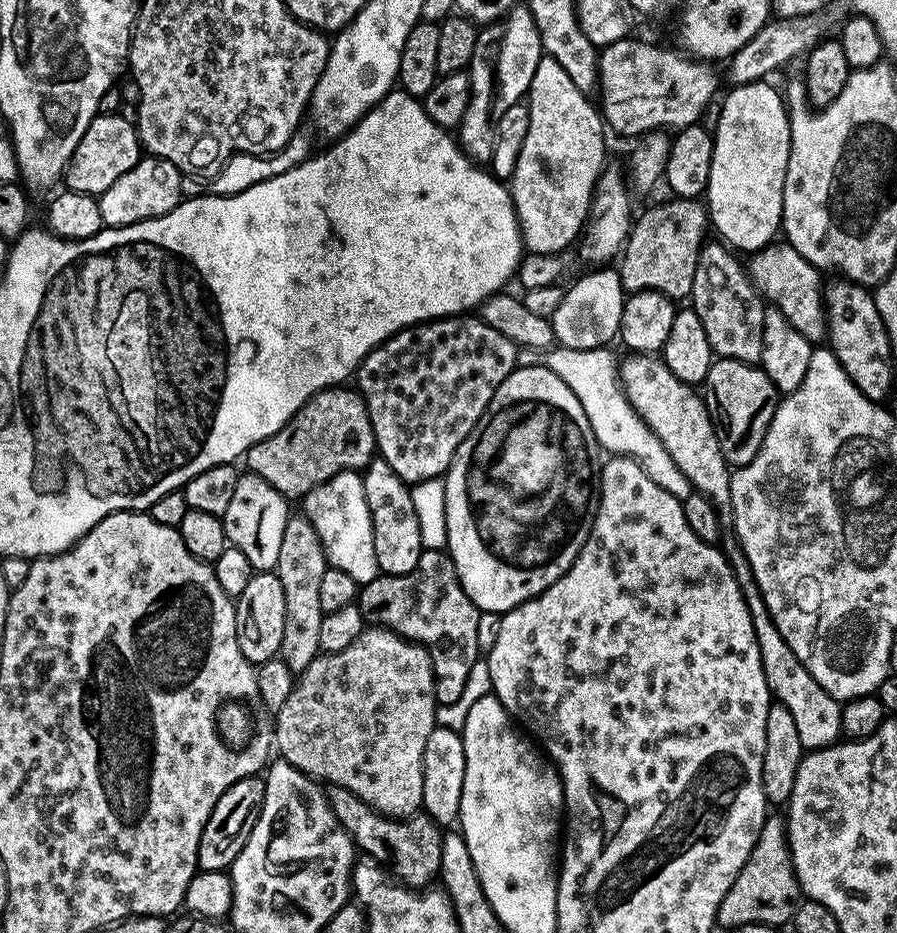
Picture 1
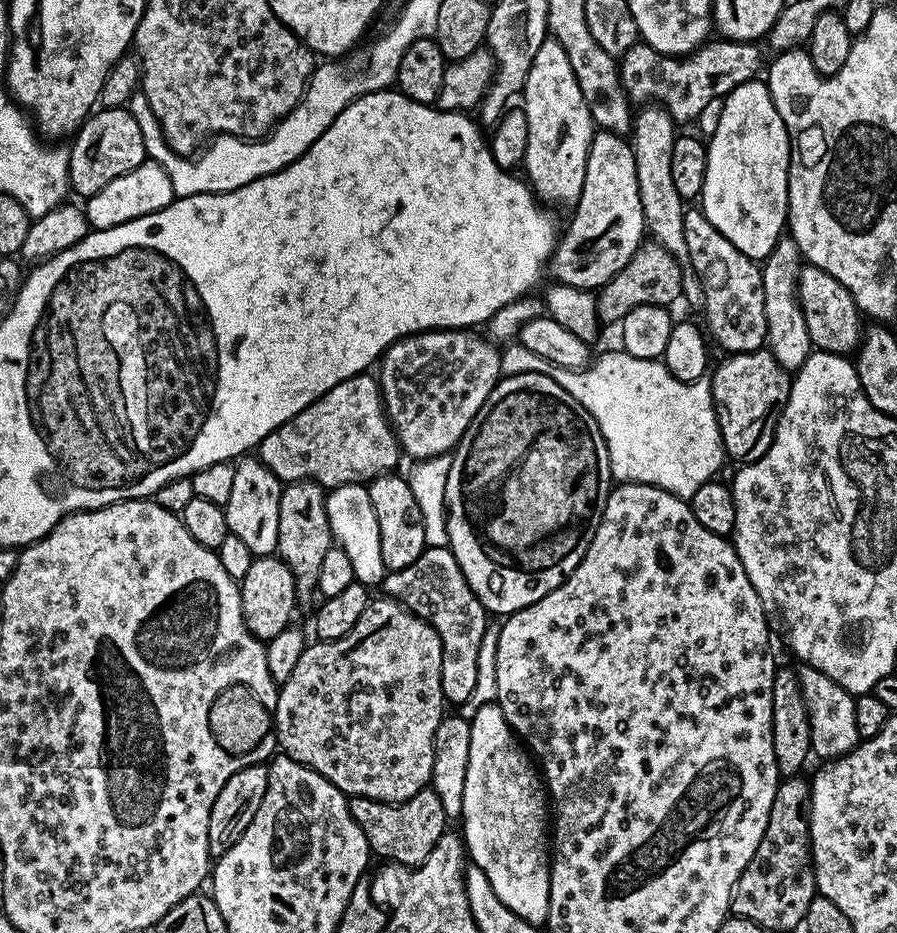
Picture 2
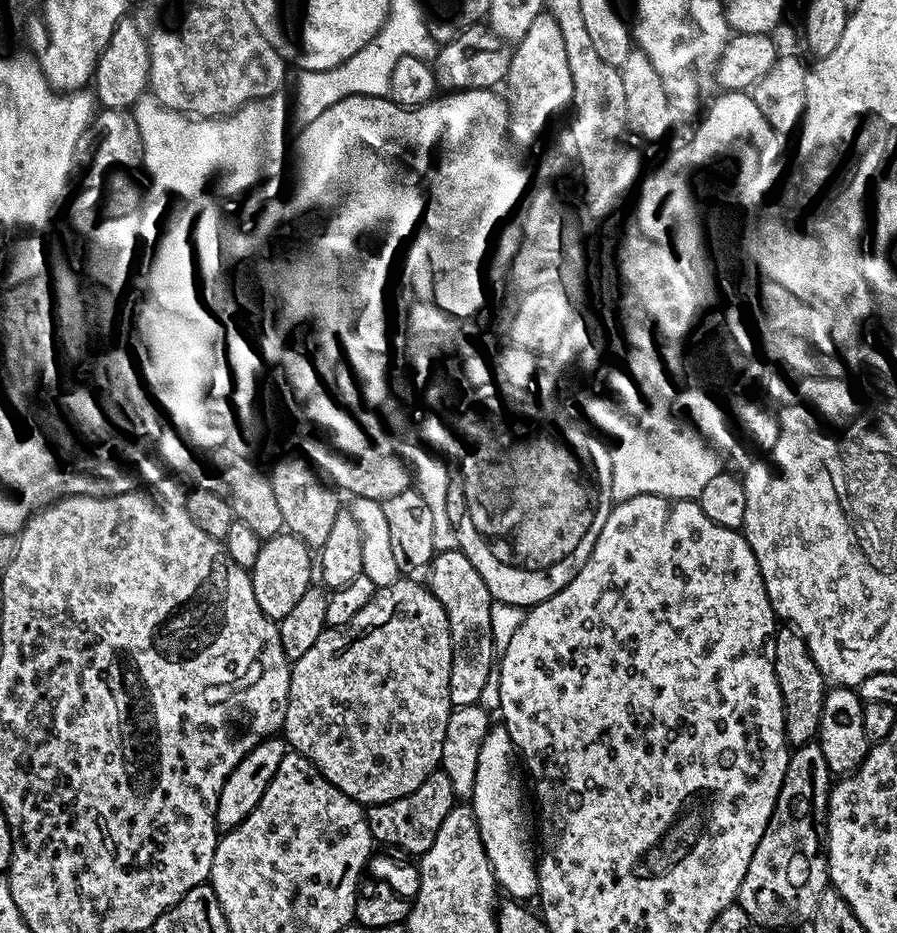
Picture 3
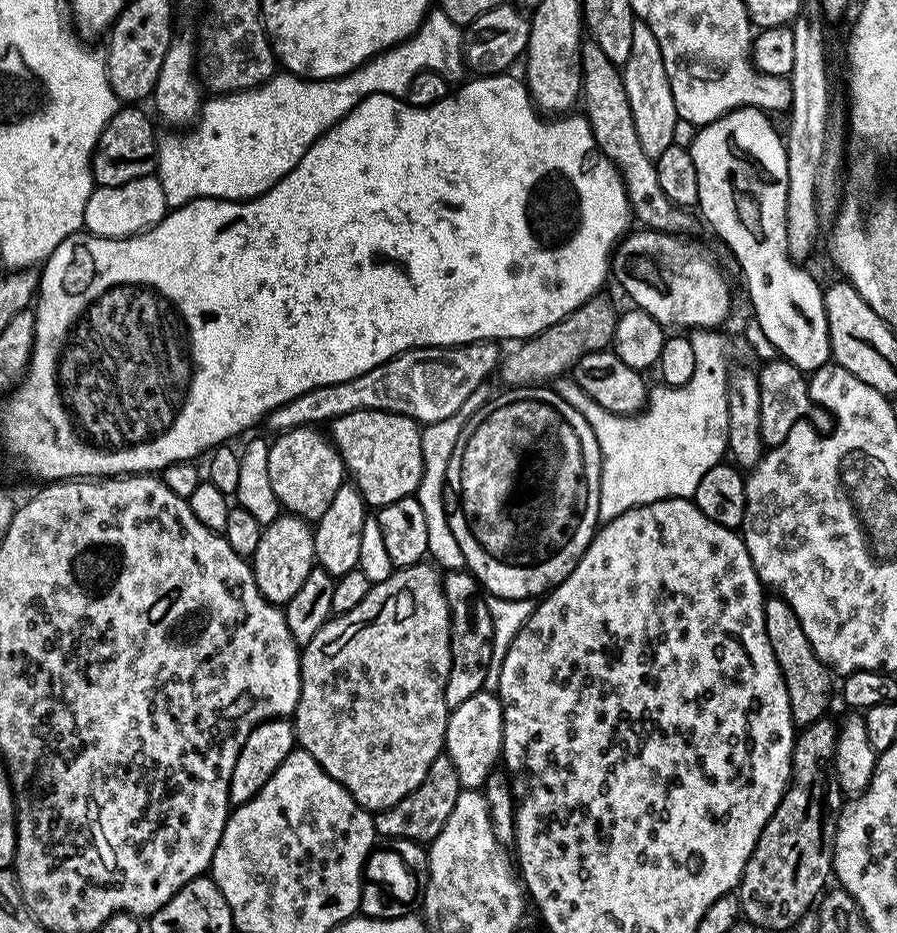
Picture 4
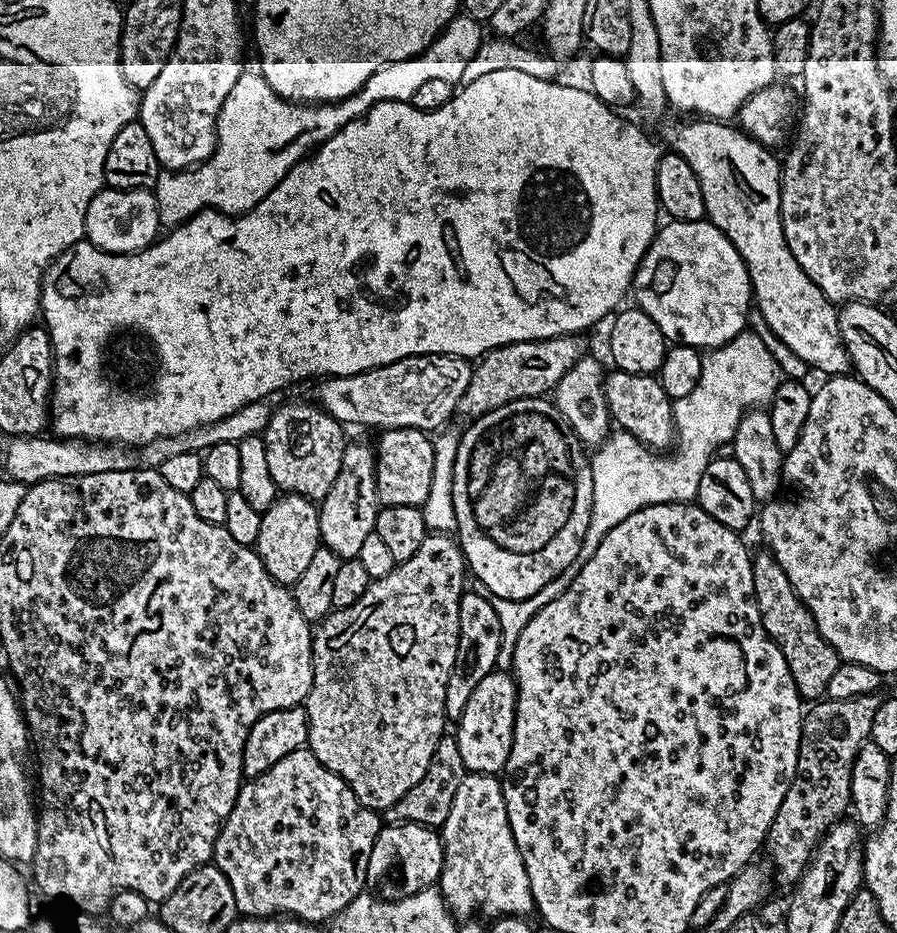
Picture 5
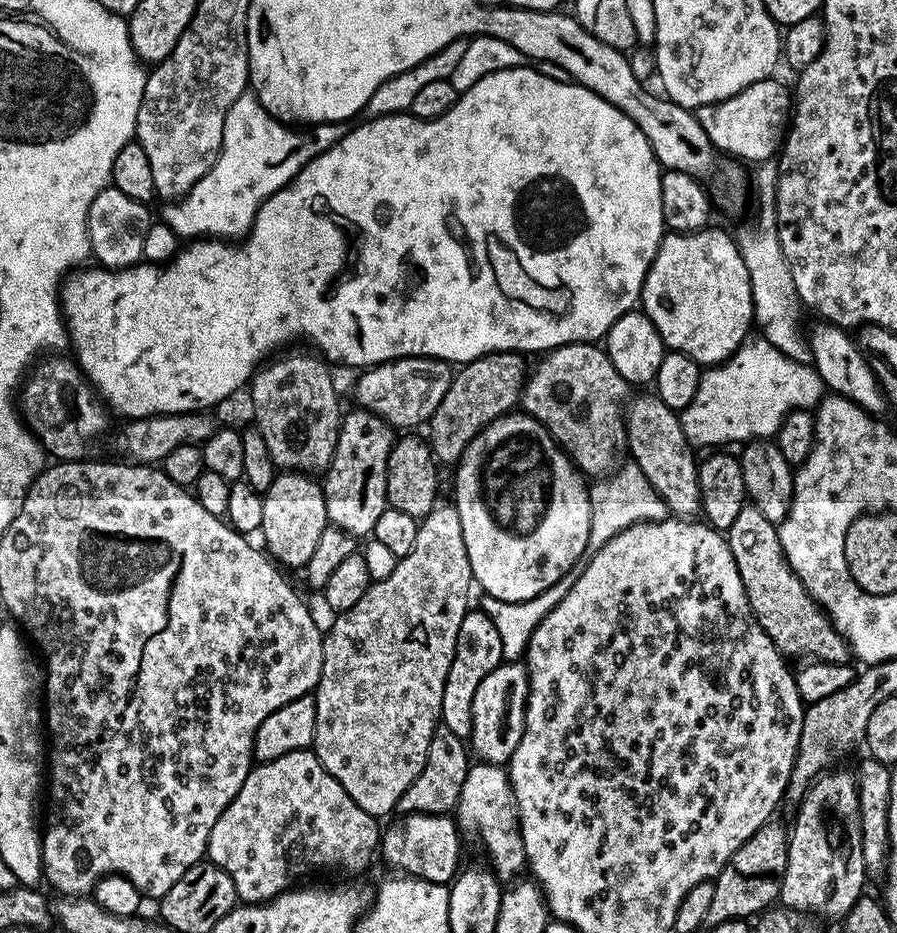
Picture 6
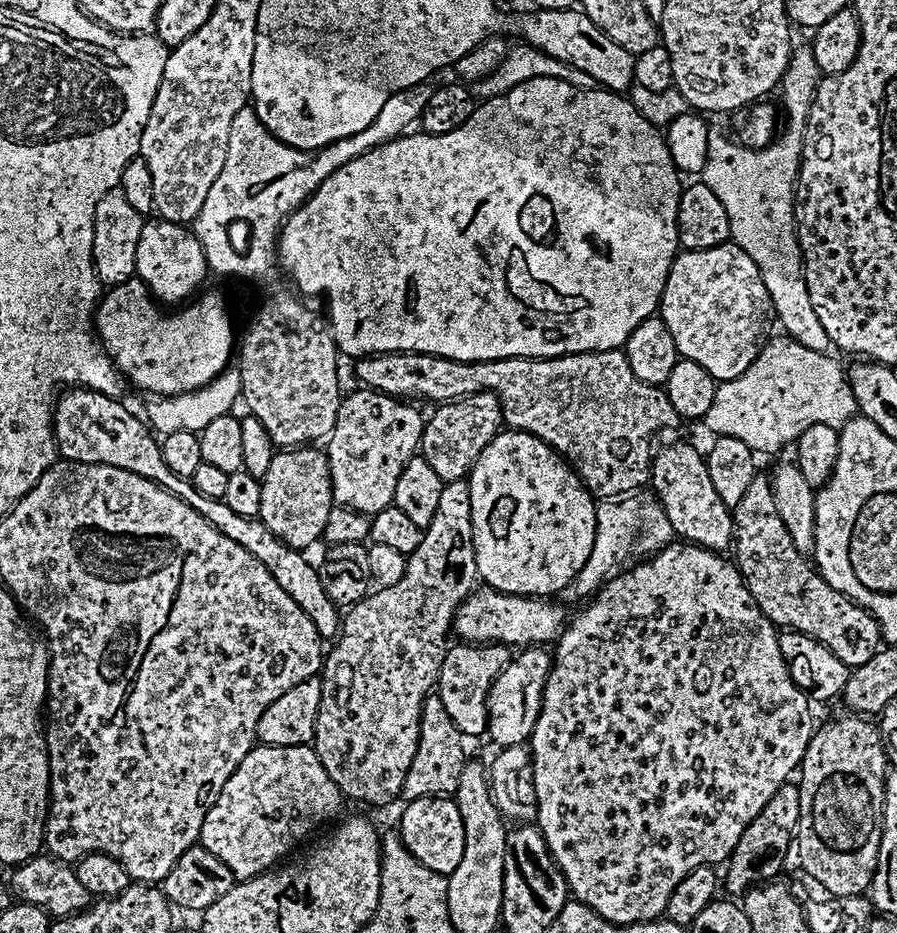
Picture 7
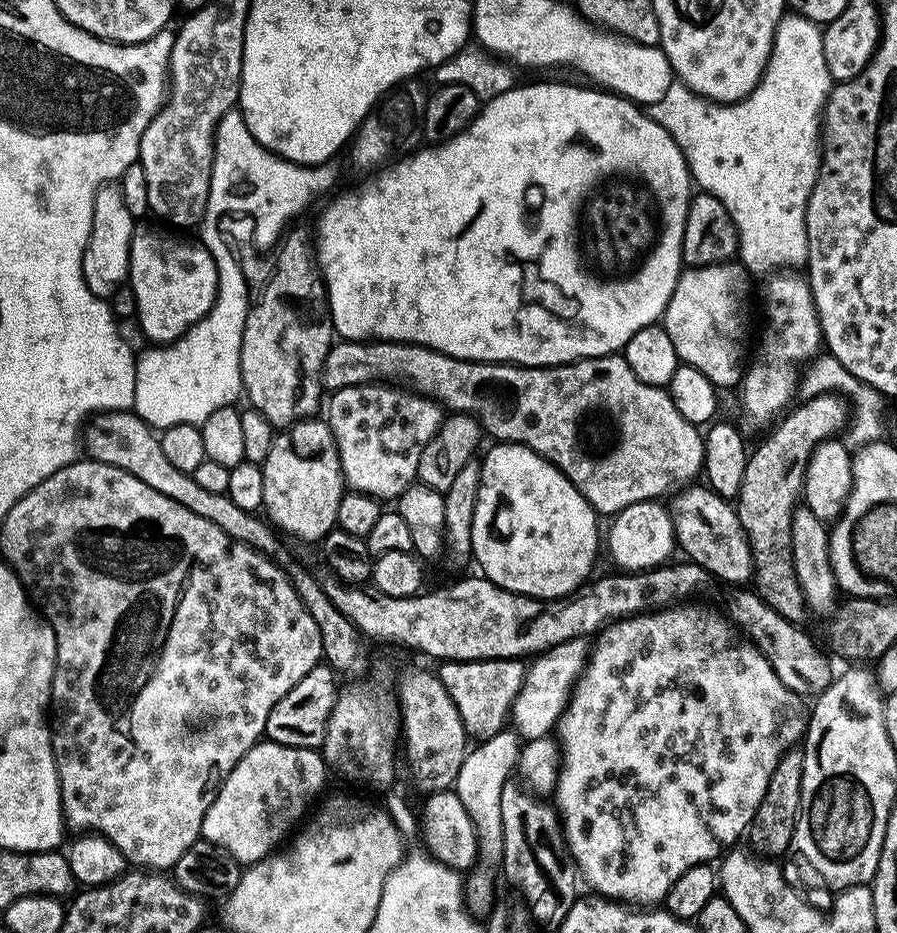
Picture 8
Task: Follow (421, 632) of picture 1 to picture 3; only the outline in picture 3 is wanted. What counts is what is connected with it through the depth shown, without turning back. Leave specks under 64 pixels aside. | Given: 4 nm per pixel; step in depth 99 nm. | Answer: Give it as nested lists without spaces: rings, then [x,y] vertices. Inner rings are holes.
[[[459,550],[436,552],[426,565],[426,587],[446,612],[452,639],[452,673],[450,698],[453,708],[479,704],[482,688],[494,666],[490,610],[493,603],[488,587],[470,562]]]

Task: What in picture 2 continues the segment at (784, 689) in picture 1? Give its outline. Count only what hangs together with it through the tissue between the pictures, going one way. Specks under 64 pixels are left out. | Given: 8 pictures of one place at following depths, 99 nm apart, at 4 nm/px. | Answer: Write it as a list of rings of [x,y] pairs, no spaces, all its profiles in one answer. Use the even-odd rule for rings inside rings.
[[[801,663],[799,667],[795,669],[795,674],[800,683],[808,715],[810,742],[812,743],[811,755],[813,757],[821,756],[819,759],[824,762],[845,756],[850,750],[854,750],[861,741],[854,719],[856,697],[842,686],[838,686],[838,682],[834,682],[834,678],[822,674],[822,670],[811,668],[806,663]]]

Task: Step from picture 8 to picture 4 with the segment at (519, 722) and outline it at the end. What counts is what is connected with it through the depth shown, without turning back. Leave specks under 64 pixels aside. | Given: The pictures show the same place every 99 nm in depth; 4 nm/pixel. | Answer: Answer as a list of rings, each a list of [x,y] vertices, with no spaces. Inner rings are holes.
[[[480,691],[462,706],[448,713],[448,725],[444,735],[444,752],[454,762],[458,770],[458,782],[461,789],[480,790],[488,782],[488,777],[497,771],[504,750],[504,707],[495,692]]]

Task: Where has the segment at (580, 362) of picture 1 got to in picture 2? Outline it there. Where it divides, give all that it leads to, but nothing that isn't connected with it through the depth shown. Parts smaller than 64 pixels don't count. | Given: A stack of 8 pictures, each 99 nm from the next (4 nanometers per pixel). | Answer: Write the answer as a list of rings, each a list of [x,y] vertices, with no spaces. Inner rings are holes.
[[[604,352],[588,367],[579,370],[547,364],[544,375],[554,378],[570,398],[574,398],[594,418],[606,442],[613,481],[625,484],[658,486],[670,494],[690,498],[698,486],[713,479],[724,464],[726,453],[716,421],[716,406],[712,402],[712,385],[707,379],[679,380],[674,378],[660,360],[634,358],[628,352]]]

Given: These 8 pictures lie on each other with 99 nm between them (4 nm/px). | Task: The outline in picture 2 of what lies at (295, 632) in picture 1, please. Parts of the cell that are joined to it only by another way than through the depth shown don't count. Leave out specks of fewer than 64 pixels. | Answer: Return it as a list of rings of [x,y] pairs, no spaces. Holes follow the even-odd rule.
[[[293,480],[285,483],[280,489],[280,501],[278,502],[278,542],[276,552],[281,560],[290,566],[290,574],[294,574],[296,583],[297,601],[304,602],[314,596],[314,590],[318,589],[318,573],[322,570],[322,561],[326,558],[326,550],[334,546],[332,531],[330,530],[330,518],[326,514],[326,492],[313,480]]]

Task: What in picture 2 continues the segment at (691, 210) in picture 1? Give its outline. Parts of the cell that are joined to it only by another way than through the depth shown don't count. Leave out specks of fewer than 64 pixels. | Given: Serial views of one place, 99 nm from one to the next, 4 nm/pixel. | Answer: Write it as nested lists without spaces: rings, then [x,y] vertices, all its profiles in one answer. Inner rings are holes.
[[[644,242],[634,254],[634,258],[630,258],[628,267],[623,268],[613,280],[609,280],[599,289],[596,296],[596,314],[603,323],[605,320],[606,323],[615,325],[638,306],[672,306],[676,299],[681,299],[683,290],[681,264],[661,244]]]

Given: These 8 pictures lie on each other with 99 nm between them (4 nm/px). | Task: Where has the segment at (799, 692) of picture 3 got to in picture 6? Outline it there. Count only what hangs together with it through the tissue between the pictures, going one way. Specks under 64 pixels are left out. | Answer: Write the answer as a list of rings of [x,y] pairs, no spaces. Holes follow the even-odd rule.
[[[748,502],[734,518],[732,527],[727,529],[726,539],[730,550],[736,559],[738,574],[742,574],[742,582],[746,586],[748,601],[752,607],[752,613],[756,615],[757,622],[766,630],[768,637],[776,644],[785,657],[808,656],[804,658],[815,658],[820,662],[830,664],[842,664],[849,659],[850,649],[848,641],[844,639],[836,630],[827,612],[821,608],[820,603],[816,601],[808,592],[796,571],[793,570],[786,554],[784,553],[780,533],[777,525],[772,524],[762,514],[762,510],[756,508],[756,505]]]

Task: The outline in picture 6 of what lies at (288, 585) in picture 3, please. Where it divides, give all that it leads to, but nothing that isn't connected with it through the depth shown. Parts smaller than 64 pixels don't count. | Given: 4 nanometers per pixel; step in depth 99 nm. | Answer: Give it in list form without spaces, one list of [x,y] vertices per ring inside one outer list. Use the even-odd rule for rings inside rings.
[[[288,470],[277,475],[267,492],[263,493],[260,532],[268,543],[271,559],[281,565],[303,569],[310,562],[314,550],[318,550],[322,534],[330,525],[321,481],[312,478],[303,472]]]

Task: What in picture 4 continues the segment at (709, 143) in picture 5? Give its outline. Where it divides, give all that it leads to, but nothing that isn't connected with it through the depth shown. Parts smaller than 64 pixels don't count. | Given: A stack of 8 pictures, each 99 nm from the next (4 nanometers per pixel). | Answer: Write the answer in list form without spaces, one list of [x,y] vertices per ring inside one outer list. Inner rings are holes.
[[[735,108],[732,112],[726,113],[722,118],[714,122],[703,125],[700,132],[690,143],[690,151],[694,158],[694,170],[698,170],[698,212],[704,220],[720,235],[720,240],[736,255],[736,264],[744,274],[744,280],[748,283],[748,300],[752,303],[752,312],[756,315],[754,320],[755,327],[770,338],[774,345],[777,357],[779,359],[795,366],[797,372],[801,374],[811,374],[817,372],[823,364],[832,360],[832,347],[830,346],[830,330],[826,322],[826,306],[824,305],[824,288],[819,284],[810,273],[804,269],[797,261],[792,259],[788,252],[788,243],[786,242],[786,194],[788,193],[788,149],[783,135],[776,133],[776,128],[771,124],[769,113],[758,108]]]

